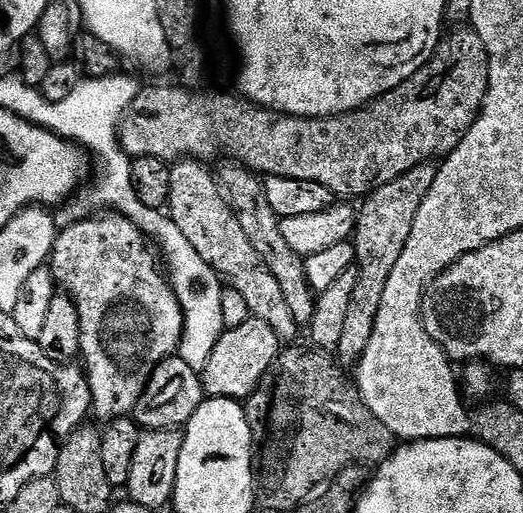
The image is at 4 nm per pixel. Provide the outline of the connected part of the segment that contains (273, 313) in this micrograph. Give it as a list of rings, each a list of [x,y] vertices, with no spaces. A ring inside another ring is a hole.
[[[180,160],[171,166],[169,180],[169,200],[166,209],[181,228],[181,233],[189,239],[189,244],[197,248],[197,256],[213,268],[226,285],[241,292],[242,298],[248,304],[250,317],[265,320],[269,328],[279,338],[280,343],[291,344],[301,330],[301,323],[293,320],[293,312],[281,293],[281,284],[273,277],[273,272],[265,268],[265,260],[257,256],[253,244],[245,232],[241,232],[241,224],[237,224],[237,216],[227,201],[214,173],[206,170],[199,160]]]

